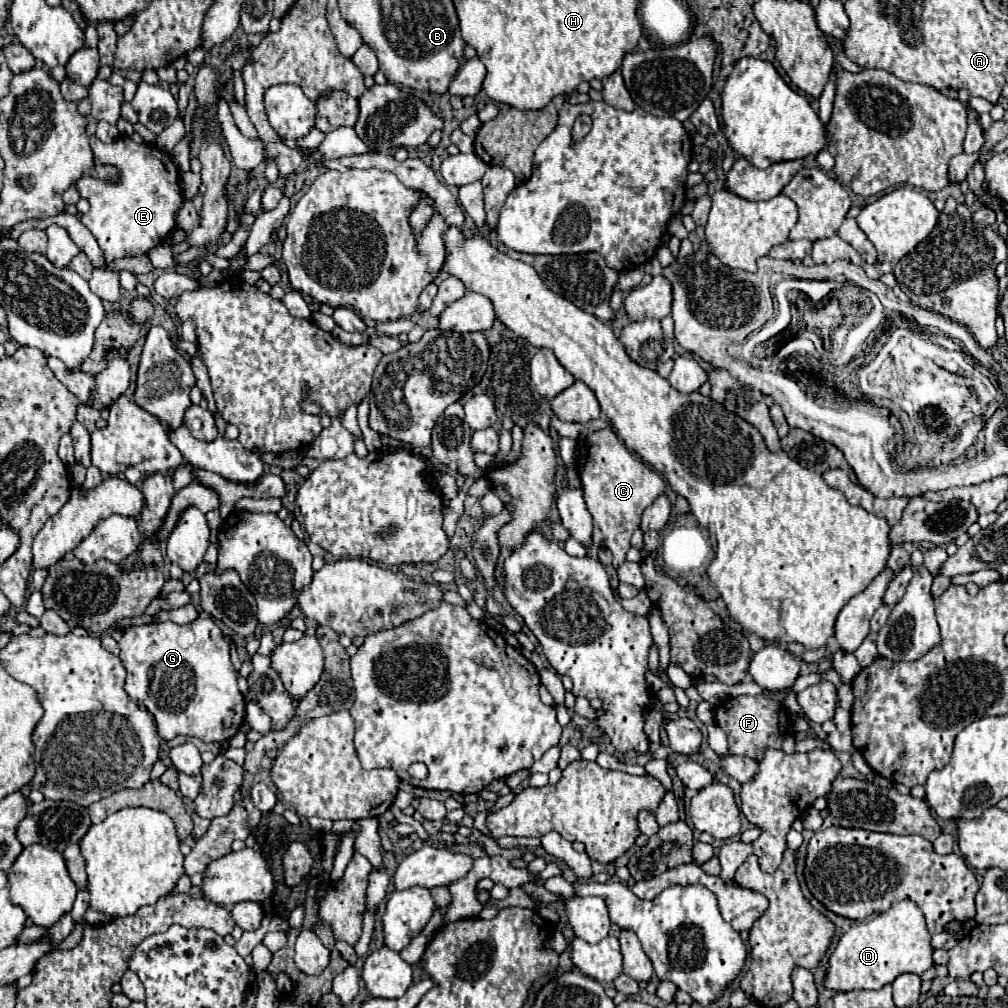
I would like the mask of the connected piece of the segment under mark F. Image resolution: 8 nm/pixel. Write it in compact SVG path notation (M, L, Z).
M738 695L734 699L720 703L714 709L714 713L716 713L718 727L728 735L730 753L732 755L746 755L756 761L762 759L762 753L766 747L780 749L784 735L790 727L790 717L784 711L784 707L766 695Z

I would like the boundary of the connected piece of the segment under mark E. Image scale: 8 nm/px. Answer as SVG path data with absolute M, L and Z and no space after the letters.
M90 137L90 147L100 163L112 163L120 171L118 183L82 177L76 183L80 197L90 201L90 211L82 215L82 223L92 231L106 261L120 257L144 255L152 247L164 243L176 227L176 211L182 207L180 173L166 151L154 145L138 145L130 137L116 139L106 145L98 137Z

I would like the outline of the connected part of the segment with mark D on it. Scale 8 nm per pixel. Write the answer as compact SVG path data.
M900 901L888 911L854 925L840 937L836 951L830 957L828 975L824 987L836 991L852 989L880 989L892 983L902 973L922 975L934 965L932 961L930 933L926 929L924 915L914 901Z

